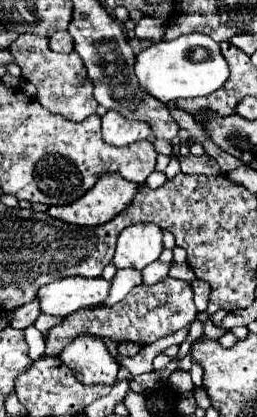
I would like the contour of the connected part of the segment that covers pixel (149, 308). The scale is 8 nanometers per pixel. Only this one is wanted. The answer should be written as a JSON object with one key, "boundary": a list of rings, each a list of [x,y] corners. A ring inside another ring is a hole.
{"boundary":[[[164,277],[156,285],[136,285],[122,301],[114,305],[94,305],[78,309],[68,315],[60,325],[52,327],[46,335],[46,355],[56,357],[76,335],[92,333],[96,337],[110,337],[116,343],[132,341],[140,345],[154,343],[160,337],[172,335],[182,327],[188,327],[196,319],[198,311],[192,299],[192,287],[186,281]]]}

